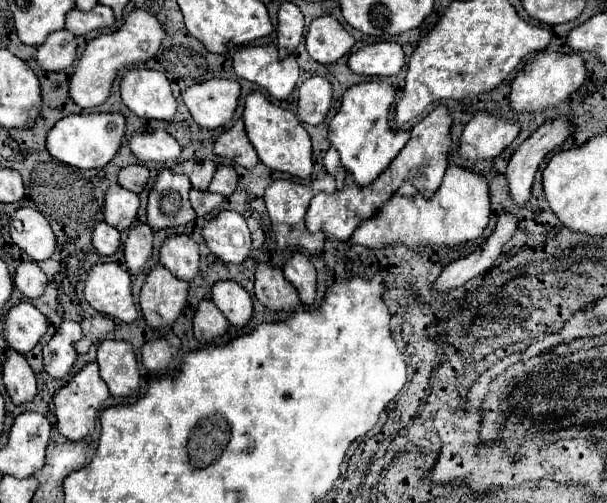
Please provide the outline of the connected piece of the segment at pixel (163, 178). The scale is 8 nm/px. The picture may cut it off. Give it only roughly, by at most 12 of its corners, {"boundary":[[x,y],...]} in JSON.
{"boundary":[[161,170],[149,192],[147,224],[175,228],[195,218],[191,182]]}

